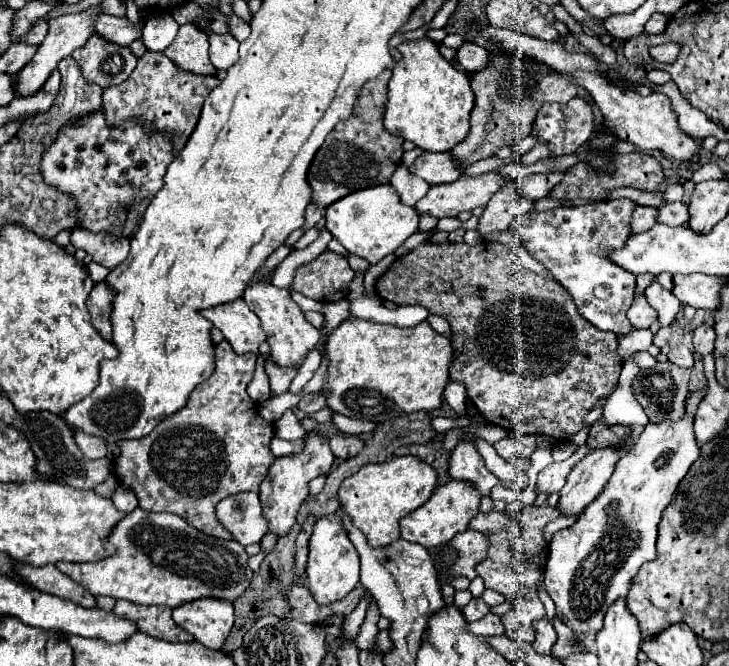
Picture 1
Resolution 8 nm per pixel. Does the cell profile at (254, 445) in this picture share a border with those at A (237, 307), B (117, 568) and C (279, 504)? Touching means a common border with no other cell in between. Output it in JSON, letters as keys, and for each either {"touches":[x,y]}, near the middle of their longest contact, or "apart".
{"A":{"touches":[237,351]},"B":{"touches":[184,521]},"C":{"touches":[267,474]}}

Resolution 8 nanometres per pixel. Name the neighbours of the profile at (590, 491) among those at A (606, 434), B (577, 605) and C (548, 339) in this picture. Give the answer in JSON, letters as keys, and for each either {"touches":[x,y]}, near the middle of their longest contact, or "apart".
{"A":{"touches":[608,447]},"B":{"touches":[602,489]},"C":"apart"}

